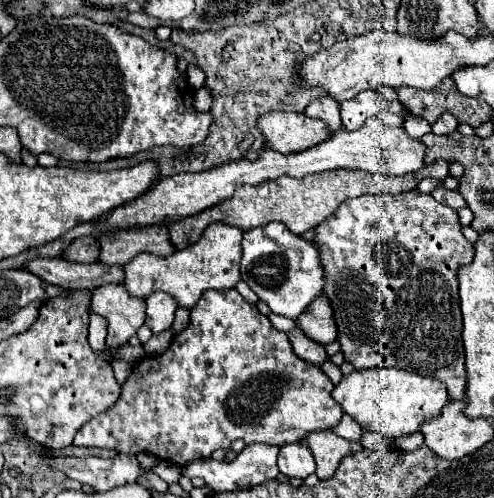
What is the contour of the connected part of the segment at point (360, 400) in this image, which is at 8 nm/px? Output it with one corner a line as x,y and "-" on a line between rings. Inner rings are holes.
386,367
352,371
334,387
332,397
342,411
354,417
364,429
376,431
390,439
416,433
426,419
436,419
448,401
446,385
442,381

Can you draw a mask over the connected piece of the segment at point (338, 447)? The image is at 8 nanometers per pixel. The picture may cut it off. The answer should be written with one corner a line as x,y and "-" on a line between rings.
314,431
306,437
306,443
316,459
316,475
320,479
330,479
338,469
338,463
350,455
350,441
338,437
332,431

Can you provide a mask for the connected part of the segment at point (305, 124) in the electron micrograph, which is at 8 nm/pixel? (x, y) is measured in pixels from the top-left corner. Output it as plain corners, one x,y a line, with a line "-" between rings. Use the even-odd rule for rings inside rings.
272,111
258,119
258,127
266,137
266,145
280,153
304,151
332,137
320,119
310,119
304,113

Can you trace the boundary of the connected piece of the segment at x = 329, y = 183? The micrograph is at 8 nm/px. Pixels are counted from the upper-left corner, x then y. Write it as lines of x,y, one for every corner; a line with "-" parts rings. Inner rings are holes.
444,159
434,161
432,165
424,165
420,171
410,173
410,175
382,175
382,173
368,173
368,171
352,171
352,169
338,169
338,171
324,171
318,175
308,175
302,179
292,179
292,177
280,177
276,181
268,181
262,185
242,185
234,192
234,197
228,201
218,203
216,207
210,207
194,217
182,219
174,225
168,225
170,229
170,239
178,249
184,249
188,245
194,245
204,229
210,223
222,221
226,225
240,227
244,231
262,227
270,221
280,221
284,223
292,233
302,235
308,229
314,229
318,223
322,223
326,217
330,217
344,199
348,197
358,197
358,195
400,195
406,191
412,191
418,181
422,179
434,179
442,183
448,177
448,163

